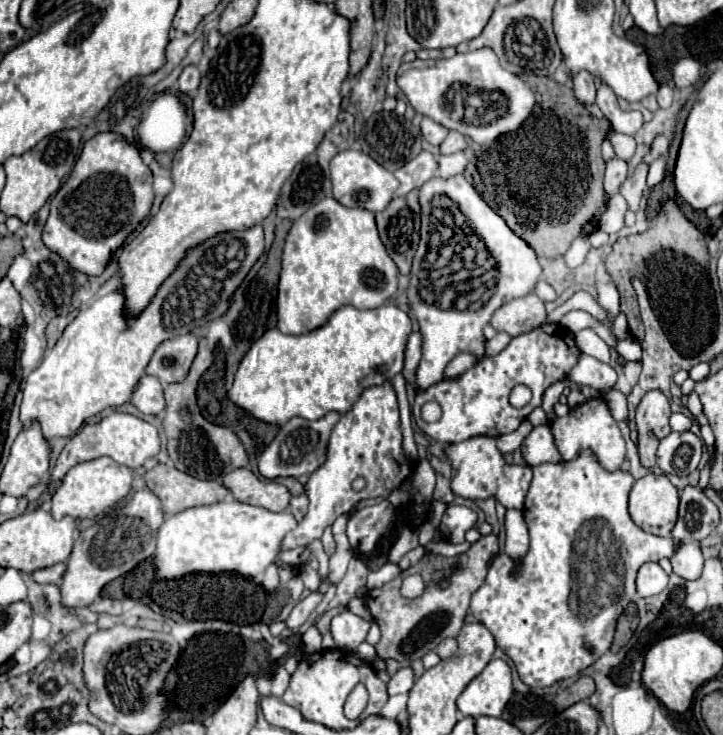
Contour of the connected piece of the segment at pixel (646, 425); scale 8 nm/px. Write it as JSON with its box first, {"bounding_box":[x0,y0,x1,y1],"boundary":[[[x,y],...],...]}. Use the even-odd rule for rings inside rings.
{"bounding_box":[635,391,671,469],"boundary":[[[649,391],[643,395],[641,403],[635,411],[635,425],[639,431],[639,457],[641,463],[651,469],[655,465],[655,451],[659,447],[659,439],[671,433],[669,429],[671,407],[667,397],[661,391]]]}

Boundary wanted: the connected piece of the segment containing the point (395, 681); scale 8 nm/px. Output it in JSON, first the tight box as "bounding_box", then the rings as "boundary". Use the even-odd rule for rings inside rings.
{"bounding_box":[387,667,415,695],"boundary":[[[403,667],[403,669],[399,669],[399,671],[391,677],[391,681],[389,681],[389,685],[387,685],[389,695],[409,693],[409,691],[411,691],[411,687],[413,687],[413,683],[415,683],[413,667]]]}

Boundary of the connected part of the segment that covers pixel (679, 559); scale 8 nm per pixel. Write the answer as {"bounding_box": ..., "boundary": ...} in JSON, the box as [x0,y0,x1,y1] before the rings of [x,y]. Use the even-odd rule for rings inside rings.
{"bounding_box":[671,543,703,579],"boundary":[[[677,543],[677,551],[671,557],[673,573],[683,579],[699,579],[703,569],[703,555],[697,543]]]}

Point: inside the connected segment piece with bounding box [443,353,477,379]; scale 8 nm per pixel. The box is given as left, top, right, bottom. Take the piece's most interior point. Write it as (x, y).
(463, 362)

